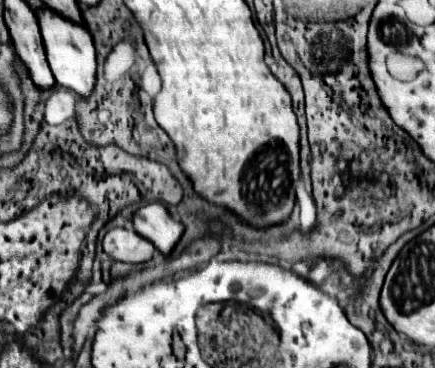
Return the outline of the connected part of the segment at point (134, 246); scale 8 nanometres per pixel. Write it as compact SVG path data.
M114 228L104 236L104 252L112 256L116 262L128 264L144 264L154 256L154 246L138 236L136 232L128 232L124 228Z

